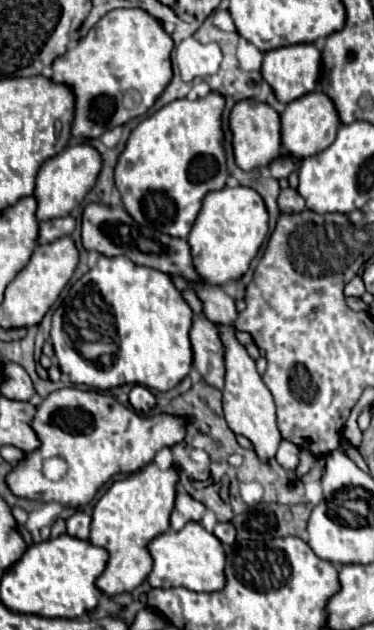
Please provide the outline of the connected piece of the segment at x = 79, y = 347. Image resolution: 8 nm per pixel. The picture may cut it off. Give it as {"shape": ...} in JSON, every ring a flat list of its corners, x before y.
{"shape":[[100,257,98,263,78,279,62,305,52,315,52,343,58,367,70,377,74,385,88,385,102,391,120,385,144,385,156,391,170,391,176,387,192,369,192,347,188,331,192,327,194,313,182,299,168,275,162,271,142,267,124,259]]}

